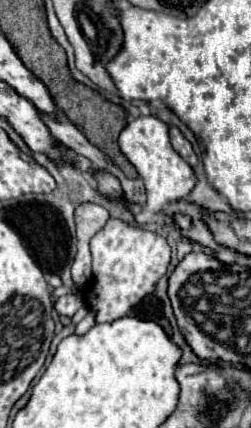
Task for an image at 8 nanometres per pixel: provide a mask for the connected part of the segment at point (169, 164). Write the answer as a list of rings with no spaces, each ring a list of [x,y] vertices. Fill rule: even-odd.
[[[139,116],[133,122],[129,122],[119,134],[119,148],[125,154],[125,158],[135,166],[135,170],[139,172],[139,176],[143,178],[145,188],[147,188],[147,204],[145,204],[143,212],[135,214],[135,222],[139,226],[155,222],[157,214],[163,210],[165,204],[185,198],[193,190],[193,186],[197,182],[193,168],[173,150],[171,142],[169,142],[169,128],[159,118]]]

